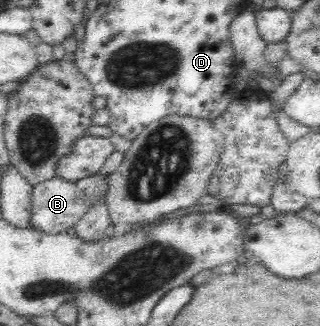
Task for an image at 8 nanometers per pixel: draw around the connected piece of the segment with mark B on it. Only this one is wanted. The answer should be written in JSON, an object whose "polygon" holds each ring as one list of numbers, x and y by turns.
{"polygon":[[100,172,79,181,67,181,55,176,33,186,30,195,30,227,49,234,63,233,69,227,75,227,89,207,105,198,109,187,108,177]]}

